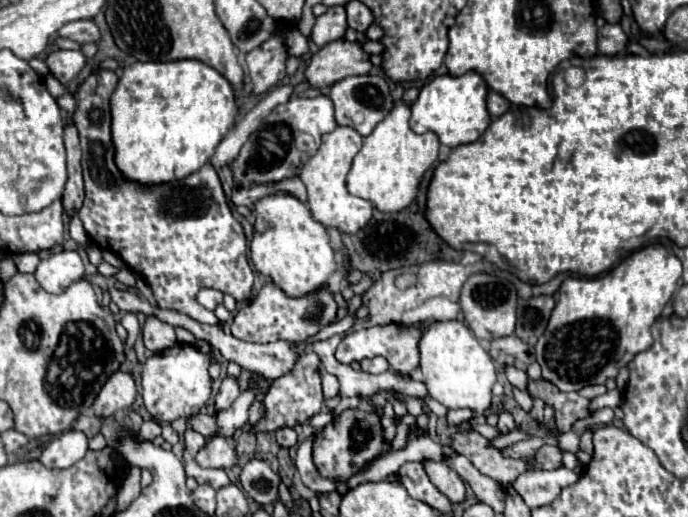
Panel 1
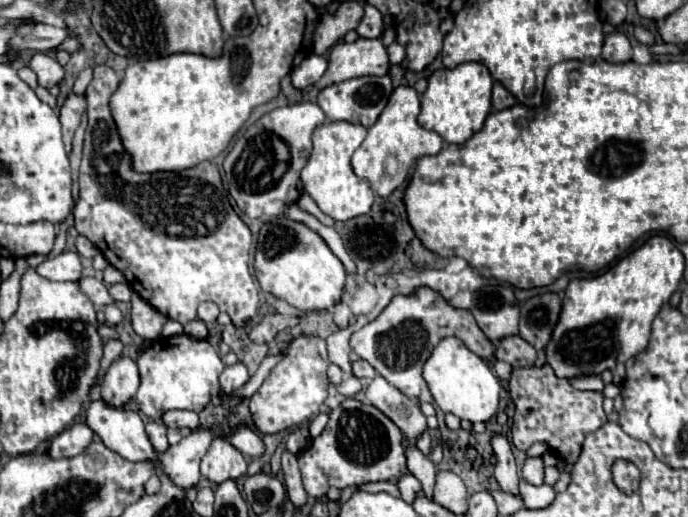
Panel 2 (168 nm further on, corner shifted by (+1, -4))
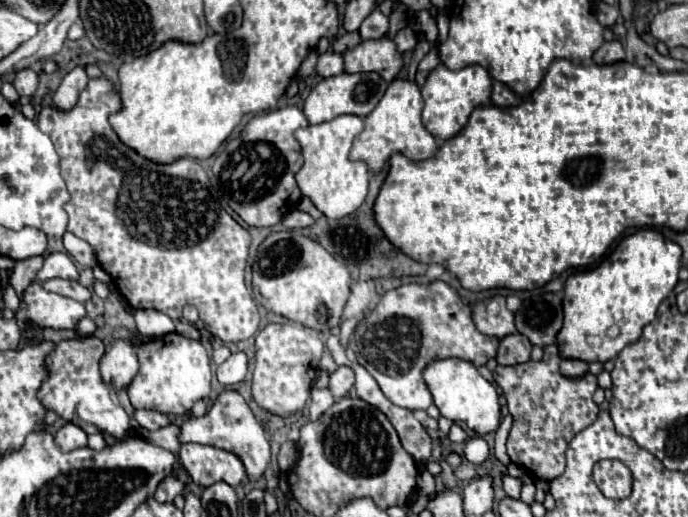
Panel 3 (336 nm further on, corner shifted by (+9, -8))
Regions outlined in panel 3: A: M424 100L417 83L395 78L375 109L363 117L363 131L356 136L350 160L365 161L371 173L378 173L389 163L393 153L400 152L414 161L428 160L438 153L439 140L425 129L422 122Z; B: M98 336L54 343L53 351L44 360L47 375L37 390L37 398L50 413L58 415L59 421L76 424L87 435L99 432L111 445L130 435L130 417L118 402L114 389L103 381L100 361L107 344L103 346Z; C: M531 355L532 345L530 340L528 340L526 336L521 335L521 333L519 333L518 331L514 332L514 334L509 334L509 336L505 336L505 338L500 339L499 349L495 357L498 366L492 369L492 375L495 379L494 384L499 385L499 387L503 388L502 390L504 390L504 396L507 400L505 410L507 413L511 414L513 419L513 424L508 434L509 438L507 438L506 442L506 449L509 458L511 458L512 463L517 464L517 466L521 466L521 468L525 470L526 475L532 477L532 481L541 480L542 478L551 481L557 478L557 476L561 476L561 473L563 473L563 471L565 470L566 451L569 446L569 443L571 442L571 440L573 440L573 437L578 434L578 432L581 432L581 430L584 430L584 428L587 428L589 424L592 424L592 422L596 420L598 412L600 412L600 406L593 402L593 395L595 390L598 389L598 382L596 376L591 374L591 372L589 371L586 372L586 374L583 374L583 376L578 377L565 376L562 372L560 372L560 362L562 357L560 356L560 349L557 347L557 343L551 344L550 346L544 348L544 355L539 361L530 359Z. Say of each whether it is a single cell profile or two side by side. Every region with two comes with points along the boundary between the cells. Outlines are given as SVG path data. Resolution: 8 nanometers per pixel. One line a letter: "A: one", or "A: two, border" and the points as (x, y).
A: one
B: one
C: two, border (530, 359), (510, 365), (498, 365)

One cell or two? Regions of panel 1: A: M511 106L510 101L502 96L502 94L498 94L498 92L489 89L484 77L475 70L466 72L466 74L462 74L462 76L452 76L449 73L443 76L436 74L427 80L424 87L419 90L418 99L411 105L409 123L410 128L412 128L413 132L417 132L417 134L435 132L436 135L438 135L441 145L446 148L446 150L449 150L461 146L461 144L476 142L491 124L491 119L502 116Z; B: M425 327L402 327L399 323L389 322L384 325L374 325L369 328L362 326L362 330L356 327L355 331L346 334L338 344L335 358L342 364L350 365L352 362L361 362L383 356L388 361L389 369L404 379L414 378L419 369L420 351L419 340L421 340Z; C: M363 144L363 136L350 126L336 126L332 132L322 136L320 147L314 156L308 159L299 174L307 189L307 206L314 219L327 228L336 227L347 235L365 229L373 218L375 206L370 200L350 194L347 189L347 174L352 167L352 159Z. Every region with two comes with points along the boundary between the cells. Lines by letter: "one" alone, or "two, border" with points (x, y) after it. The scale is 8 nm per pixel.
A: two, border (489, 89), (486, 95), (486, 107), (492, 117)
B: one
C: one

